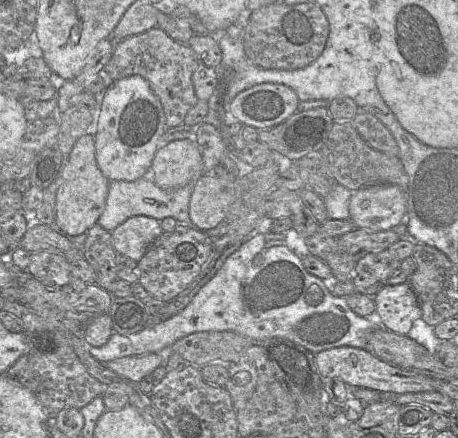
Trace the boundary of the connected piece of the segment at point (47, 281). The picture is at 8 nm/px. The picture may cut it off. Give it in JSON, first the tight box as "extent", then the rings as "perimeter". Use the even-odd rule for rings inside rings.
{"extent":[27,251,71,290],"perimeter":[[[38,251],[31,253],[27,270],[49,290],[57,290],[69,286],[70,265],[71,263],[60,254]]]}

